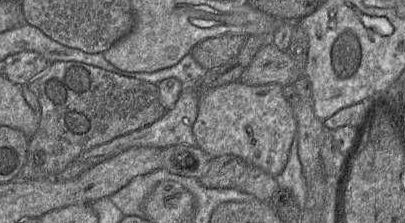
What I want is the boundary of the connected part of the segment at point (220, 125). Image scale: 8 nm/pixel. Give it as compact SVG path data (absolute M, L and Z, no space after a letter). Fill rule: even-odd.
M237 81L210 89L198 98L193 133L197 146L212 158L234 155L277 177L287 164L296 132L294 108L277 83L250 86Z

